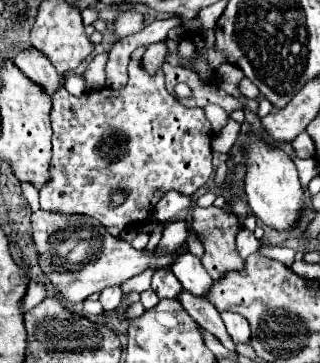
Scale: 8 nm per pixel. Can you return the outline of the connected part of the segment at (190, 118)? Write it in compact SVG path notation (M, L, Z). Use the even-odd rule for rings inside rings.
M131 61L129 63L129 83L119 89L119 91L109 91L109 89L101 89L101 91L91 91L91 93L83 93L79 97L67 93L65 89L59 89L57 95L53 95L53 109L51 109L51 123L53 123L53 163L51 163L51 181L41 189L41 209L45 211L55 211L55 213L63 213L63 215L89 215L93 219L99 219L99 223L109 231L109 235L119 237L121 231L125 229L133 229L141 223L147 223L153 215L155 205L161 201L161 197L167 191L177 191L181 195L193 195L201 185L205 185L205 181L211 177L213 167L211 167L211 139L213 139L213 131L211 131L211 123L203 123L203 109L189 109L183 107L173 95L169 95L169 91L165 89L165 75L163 69L159 67L157 73L151 77L143 65L143 61ZM149 111L151 115L155 115L155 119L151 119L151 123L139 123L139 115L147 115L149 119ZM119 187L127 187L129 195L127 201L115 209L99 209L99 205L107 205L109 203L109 195L119 189Z

